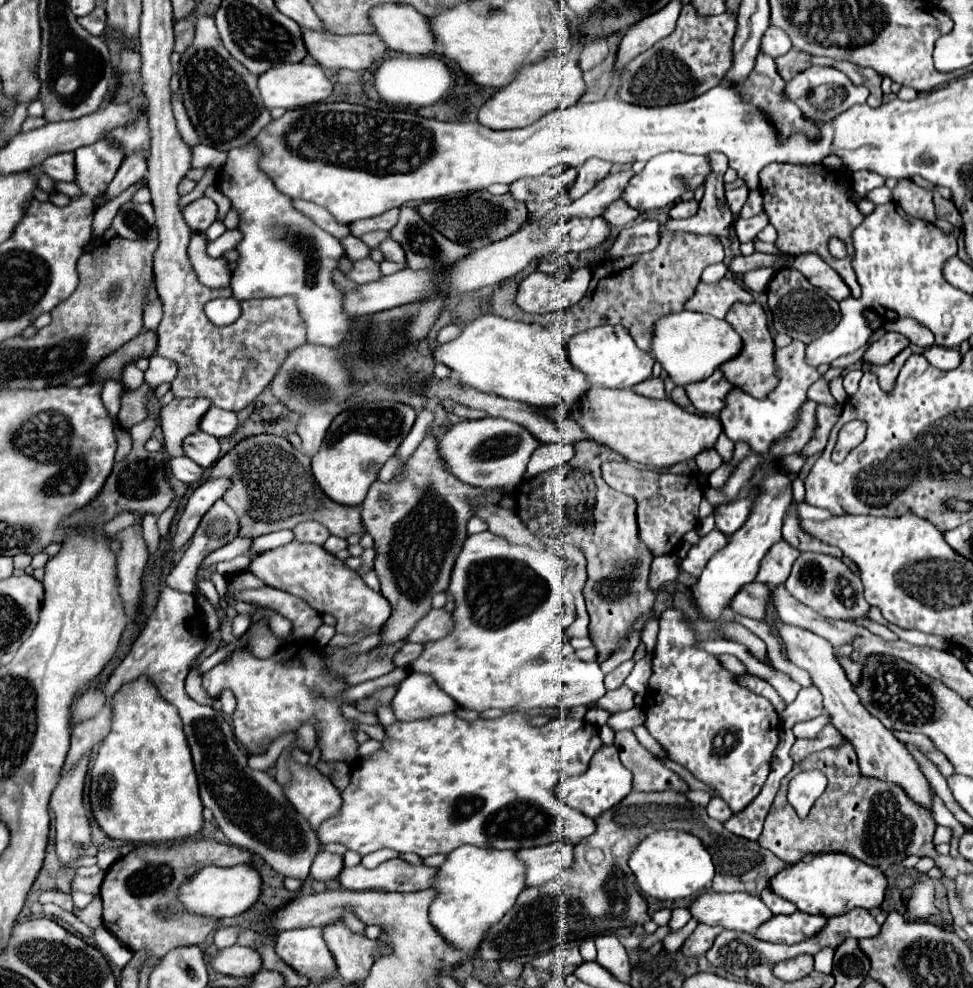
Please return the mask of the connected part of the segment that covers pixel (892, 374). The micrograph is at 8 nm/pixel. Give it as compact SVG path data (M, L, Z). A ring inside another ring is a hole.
M905 348L903 352L899 352L891 362L879 366L879 364L869 364L869 362L863 362L863 372L873 372L877 378L879 378L879 384L883 384L883 390L891 390L893 388L893 382L901 370L901 366L905 364L905 360L911 356L911 348Z

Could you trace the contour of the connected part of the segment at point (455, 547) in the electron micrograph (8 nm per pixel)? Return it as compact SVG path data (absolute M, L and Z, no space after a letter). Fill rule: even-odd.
M425 436L425 440L419 444L411 460L407 462L407 474L405 480L399 484L379 484L373 482L367 498L363 500L361 516L367 532L375 540L375 574L381 582L381 594L391 604L391 616L383 624L379 636L381 642L377 648L395 644L399 640L405 640L407 632L413 628L417 620L421 620L431 610L431 592L445 592L451 580L451 570L455 564L457 554L461 552L463 540L467 536L465 524L473 516L473 504L497 504L501 500L503 492L499 490L483 490L473 488L469 484L463 484L449 472L441 468L441 460L437 456L437 440L433 436Z

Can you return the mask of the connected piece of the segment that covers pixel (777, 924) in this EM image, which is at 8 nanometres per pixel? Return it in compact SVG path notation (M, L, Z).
M795 912L791 916L773 916L767 924L761 924L753 936L767 942L797 944L807 936L813 936L825 924L823 916L813 916L805 912Z

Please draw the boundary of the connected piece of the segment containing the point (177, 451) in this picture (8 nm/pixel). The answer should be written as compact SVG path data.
M173 398L167 406L161 408L161 430L165 438L165 454L183 456L183 440L191 436L191 432L199 432L199 420L203 420L203 412L209 408L209 400L193 400L193 398Z

